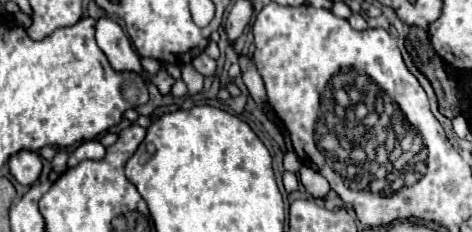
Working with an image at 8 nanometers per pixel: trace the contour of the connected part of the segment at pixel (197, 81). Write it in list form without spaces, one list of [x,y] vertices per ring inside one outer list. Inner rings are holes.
[[[191,63],[182,65],[181,79],[186,82],[190,94],[198,94],[198,92],[202,92],[202,88],[204,88],[204,76],[198,73]]]

